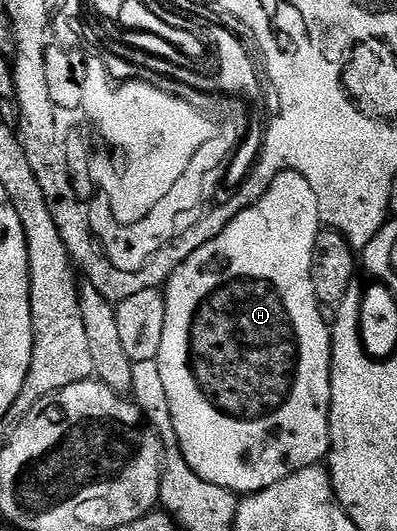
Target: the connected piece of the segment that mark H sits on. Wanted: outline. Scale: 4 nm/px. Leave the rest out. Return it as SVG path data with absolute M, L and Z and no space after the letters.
M284 168L277 175L277 179L273 179L271 185L264 188L261 199L253 202L249 208L238 213L229 224L221 230L209 243L205 243L205 247L201 247L197 251L193 251L193 255L189 255L189 259L185 259L185 263L181 263L181 267L177 267L174 273L167 278L165 286L165 323L162 332L159 356L159 370L161 371L161 383L165 383L165 395L169 395L169 407L173 415L173 427L177 431L177 439L179 440L179 450L183 453L183 458L189 463L189 467L193 467L193 471L197 471L197 475L201 475L201 479L205 479L209 483L213 483L217 487L227 489L230 493L236 495L250 495L257 491L265 491L265 487L273 487L273 483L281 483L281 479L285 479L289 475L293 475L297 471L301 471L310 465L320 464L331 452L331 432L329 431L329 411L331 410L331 335L332 330L329 328L329 321L323 318L324 310L321 308L317 295L313 291L313 275L311 268L313 267L313 243L317 239L317 235L321 232L321 222L319 220L319 208L317 207L317 195L313 195L313 187L309 187L309 179L305 179L305 175L301 175L297 169Z

